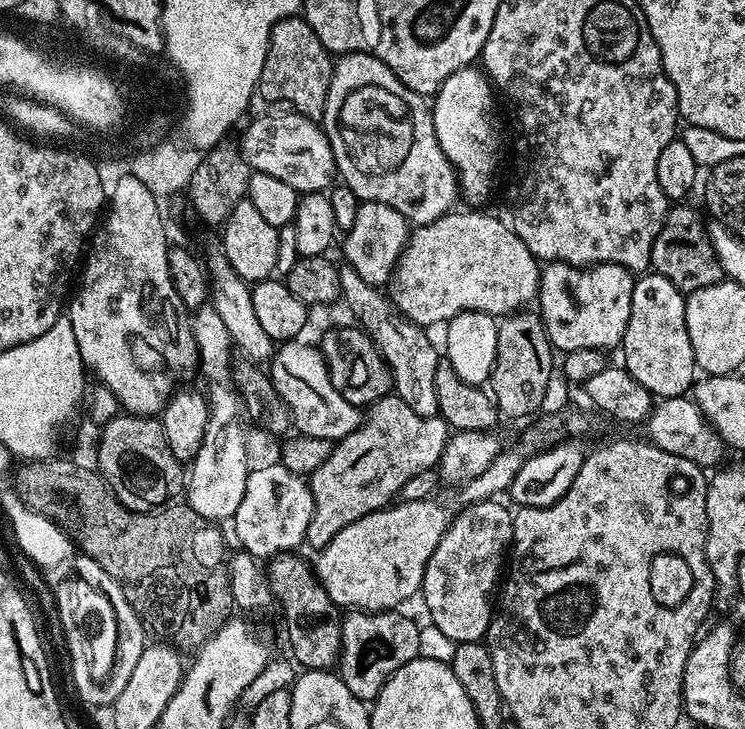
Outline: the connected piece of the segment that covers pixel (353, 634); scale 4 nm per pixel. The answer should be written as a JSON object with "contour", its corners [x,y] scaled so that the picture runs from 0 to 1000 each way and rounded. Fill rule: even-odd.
{"contour":[[[472,837],[460,846],[456,859],[456,904],[454,926],[462,940],[481,959],[490,963],[503,962],[505,953],[528,925],[545,908],[564,900],[561,870],[565,857],[557,856],[537,837],[513,840],[486,840]]]}

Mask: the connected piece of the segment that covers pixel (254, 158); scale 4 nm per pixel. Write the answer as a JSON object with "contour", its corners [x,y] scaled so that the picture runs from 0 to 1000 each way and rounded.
{"contour":[[[396,151],[379,152],[381,154],[368,159],[346,162],[332,176],[328,191],[319,196],[322,211],[337,226],[340,235],[364,239],[368,244],[377,246],[384,255],[396,258],[400,266],[439,262],[447,254],[446,247],[450,248],[452,235],[447,203],[442,198],[440,187],[434,181],[434,174],[423,163]]]}

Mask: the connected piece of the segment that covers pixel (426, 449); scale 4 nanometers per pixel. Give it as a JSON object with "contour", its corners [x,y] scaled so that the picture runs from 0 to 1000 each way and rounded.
{"contour":[[[522,540],[514,549],[506,549],[493,561],[491,575],[463,604],[447,613],[446,621],[416,652],[416,668],[421,683],[421,700],[413,723],[412,750],[420,754],[439,752],[442,743],[464,722],[481,716],[498,702],[509,702],[525,693],[538,679],[541,668],[556,650],[566,650],[573,642],[584,643],[591,624],[601,610],[604,588],[589,569],[562,571],[540,551],[536,543]]]}

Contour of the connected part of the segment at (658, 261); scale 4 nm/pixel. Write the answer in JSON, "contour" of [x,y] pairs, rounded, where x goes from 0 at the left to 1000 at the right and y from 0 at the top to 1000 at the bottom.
{"contour":[[[913,277],[898,284],[889,316],[883,326],[878,326],[874,361],[879,377],[891,379],[905,387],[907,396],[919,403],[936,401],[948,392],[958,392],[973,383],[972,368],[961,351],[948,307],[945,313],[946,298],[940,298],[932,287],[922,285],[921,281],[922,278]]]}

